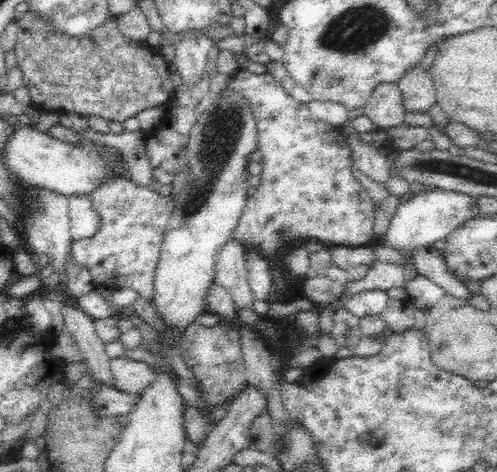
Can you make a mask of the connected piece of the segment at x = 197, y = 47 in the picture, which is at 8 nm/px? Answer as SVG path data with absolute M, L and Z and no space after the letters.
M205 35L182 37L175 44L175 65L181 72L184 85L195 83L202 78L207 62L208 51L214 46L214 40Z

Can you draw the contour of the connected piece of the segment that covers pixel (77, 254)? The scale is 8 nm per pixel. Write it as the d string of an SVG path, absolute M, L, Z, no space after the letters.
M120 176L106 178L90 197L100 215L100 230L90 238L72 241L71 254L76 264L87 268L95 286L108 289L130 287L153 304L154 271L175 199L160 195L151 186L138 186Z

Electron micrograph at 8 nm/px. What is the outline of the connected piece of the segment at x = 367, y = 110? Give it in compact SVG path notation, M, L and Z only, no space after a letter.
M397 82L378 84L364 104L364 113L375 129L390 129L405 122L407 110L402 104L402 93Z

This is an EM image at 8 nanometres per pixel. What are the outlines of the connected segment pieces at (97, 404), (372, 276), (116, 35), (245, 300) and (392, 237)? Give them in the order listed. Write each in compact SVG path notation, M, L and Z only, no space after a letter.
M98 379L90 382L90 407L94 409L94 413L98 416L125 417L134 410L138 396L117 390L108 383L102 383Z
M376 261L372 266L368 267L366 274L360 280L348 280L344 285L344 292L342 292L342 296L344 297L343 303L340 304L339 308L343 308L343 304L357 292L360 291L371 291L371 290L384 290L387 291L390 287L402 287L404 288L406 281L404 280L404 274L402 265L400 263L392 263L389 262L378 262Z
M26 11L16 18L19 25L14 51L23 74L23 86L37 109L49 108L58 114L100 116L109 122L121 122L154 106L160 106L171 98L175 87L170 81L169 65L162 60L158 48L132 41L118 30L111 16L102 26L92 29L86 36L70 37L56 34L37 14Z
M228 240L222 250L216 254L214 264L215 282L223 286L233 298L237 309L252 310L254 295L247 279L245 251L242 245L234 240Z
M438 187L422 189L418 194L411 194L398 205L395 215L384 236L377 239L382 246L390 248L405 248L410 252L416 246L431 246L436 240L446 238L463 222L480 214L478 203L472 195L458 193L454 190L444 190Z

